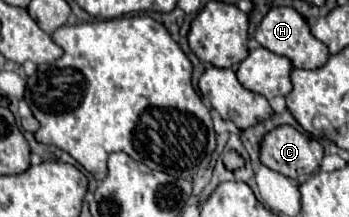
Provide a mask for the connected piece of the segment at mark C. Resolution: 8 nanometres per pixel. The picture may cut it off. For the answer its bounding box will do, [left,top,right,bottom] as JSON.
[259,124,323,180]

